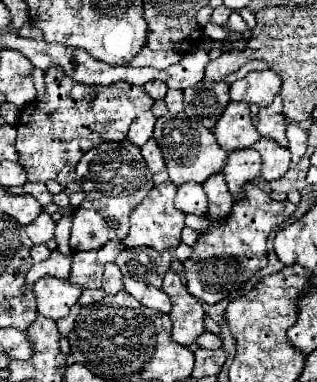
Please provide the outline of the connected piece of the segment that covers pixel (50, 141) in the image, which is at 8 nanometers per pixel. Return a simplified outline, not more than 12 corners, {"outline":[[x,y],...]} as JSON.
{"outline":[[44,71],[17,123],[27,181],[79,191],[75,165],[121,141],[153,99]]}

